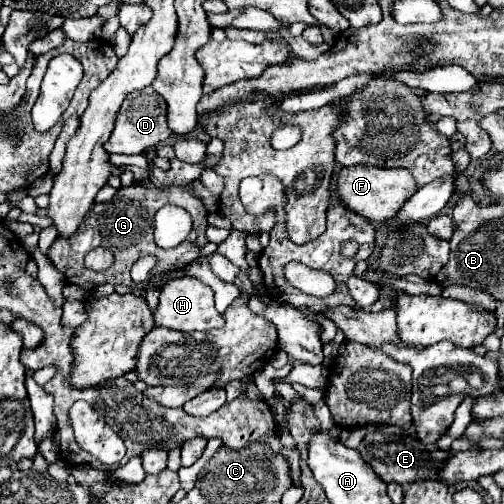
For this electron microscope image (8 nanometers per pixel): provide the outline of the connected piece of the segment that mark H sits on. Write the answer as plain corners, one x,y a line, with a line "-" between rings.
182,276
166,282
160,292
160,302
154,310
156,326
166,326
178,332
210,332
214,328
222,328
222,316
214,308
214,292
202,284
198,278

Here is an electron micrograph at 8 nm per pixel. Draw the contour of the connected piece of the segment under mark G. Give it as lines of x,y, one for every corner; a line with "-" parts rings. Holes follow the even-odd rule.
192,182
182,184
182,186
172,184
172,186
164,186
164,188
128,186
128,188
118,190
112,200
102,202
102,204
94,204
94,208
90,208
90,212
86,214
82,228
78,228
78,232
74,236
70,236
70,240
58,240
56,238
50,252
48,252
48,258
50,258
52,266
58,272
62,272
70,284
76,284
78,288
82,288
86,292
90,292
96,286
106,284
106,282
110,282
114,286
122,284
122,286
132,288
134,282
130,278
130,268
142,256
154,256
158,260
156,266
150,270
150,278
162,270
180,270
186,264
190,264
192,260
196,260
200,256
200,246
206,242
206,236
204,236
204,230
208,226
206,216
208,216
208,212
204,208
204,202
198,196
194,196
194,192
192,192
-
166,204
174,204
174,206
184,208
192,216
192,222
194,222
190,236
172,250
164,250
164,248
156,246
156,242
152,238
152,230
154,230
152,218
-
96,246
110,248
114,252
114,258
116,258
114,264
104,272
92,272
92,270
84,268
86,252
96,248

